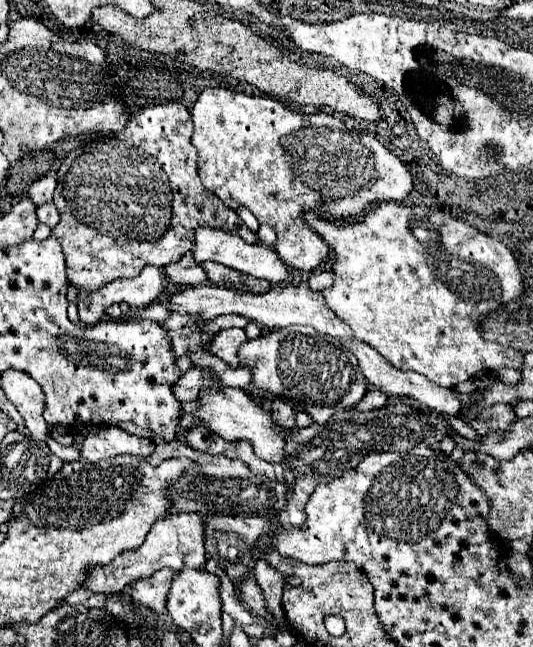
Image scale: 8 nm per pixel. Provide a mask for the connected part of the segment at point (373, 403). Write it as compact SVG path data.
M368 390L364 394L364 398L354 406L358 412L368 412L368 410L376 410L376 408L382 408L386 404L388 396L380 390Z

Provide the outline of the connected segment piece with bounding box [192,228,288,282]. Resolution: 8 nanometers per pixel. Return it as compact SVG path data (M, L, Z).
M198 228L194 232L194 258L196 262L214 260L218 264L224 264L228 268L234 268L242 274L262 278L268 282L286 282L288 280L288 268L278 258L278 254L272 248L266 248L262 244L246 244L238 234L230 234L216 228Z

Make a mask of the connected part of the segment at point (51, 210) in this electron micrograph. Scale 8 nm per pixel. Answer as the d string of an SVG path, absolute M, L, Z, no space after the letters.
M46 202L42 206L36 208L36 216L38 216L38 222L40 224L46 224L48 228L54 228L58 224L58 210L54 206L54 202Z

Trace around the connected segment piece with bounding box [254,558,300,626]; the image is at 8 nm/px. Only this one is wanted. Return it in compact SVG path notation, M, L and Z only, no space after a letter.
M262 558L254 566L254 576L264 592L264 598L268 602L268 610L272 612L272 616L280 620L282 626L288 626L284 618L284 610L282 610L282 590L286 584L300 584L300 578L292 578L292 576L284 578L276 568L272 568Z

